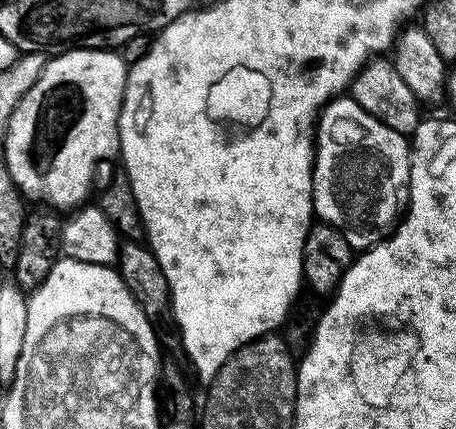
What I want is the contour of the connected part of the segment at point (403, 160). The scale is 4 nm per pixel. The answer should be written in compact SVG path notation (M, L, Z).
M337 96L320 111L314 130L316 160L312 167L312 208L321 223L333 226L353 252L383 242L396 229L408 200L412 167L405 135L374 120L351 96Z

